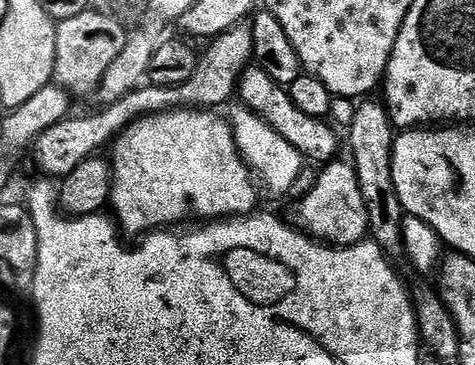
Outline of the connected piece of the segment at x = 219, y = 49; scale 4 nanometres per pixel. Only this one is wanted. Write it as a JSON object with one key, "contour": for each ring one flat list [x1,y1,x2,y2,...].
{"contour":[[247,26,231,28,214,37,208,44,211,45,208,46,207,53,198,57,195,72,186,84,165,88,138,86,119,100,100,107,100,112,95,112,92,116,79,116,76,120,68,118,57,122,52,128,46,128,33,145,33,153,35,152,35,160,39,163,40,170,56,178,65,177,77,170,81,162,92,159,98,153,95,152,98,148,106,149,119,133,136,120,170,111,209,110,225,103,231,96,233,98,239,77,253,60,251,29]]}

